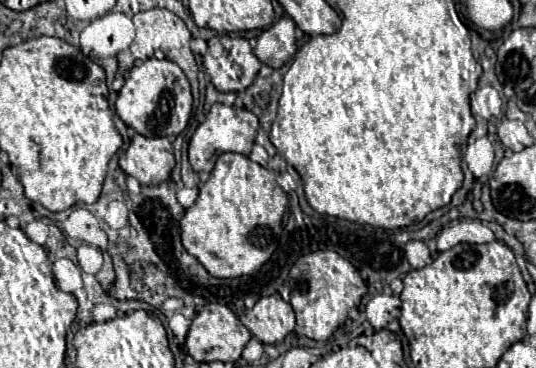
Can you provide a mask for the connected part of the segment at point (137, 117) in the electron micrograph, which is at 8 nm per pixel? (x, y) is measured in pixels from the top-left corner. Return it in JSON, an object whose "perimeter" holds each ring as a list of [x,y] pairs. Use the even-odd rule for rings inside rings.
{"perimeter":[[[149,58],[127,72],[125,86],[119,90],[115,102],[115,112],[141,136],[177,136],[189,122],[191,106],[193,96],[183,70],[171,60]]]}

